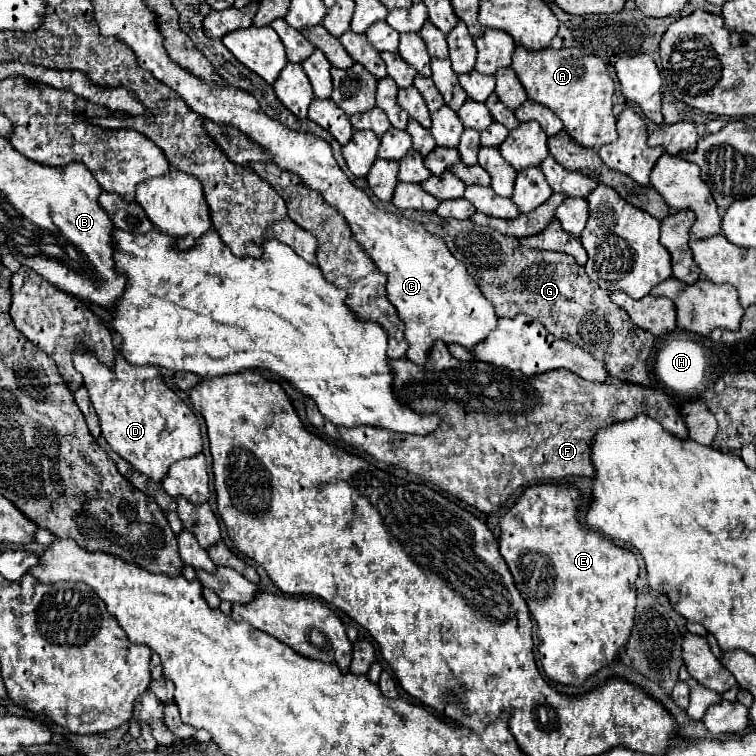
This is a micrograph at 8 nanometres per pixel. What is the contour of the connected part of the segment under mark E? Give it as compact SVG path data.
M538 484L524 490L506 516L500 518L500 554L506 560L516 588L526 600L532 618L538 624L540 662L546 676L564 686L580 686L604 666L618 658L620 648L628 644L634 626L638 562L632 552L614 546L608 538L582 528L576 520L578 490L572 486Z

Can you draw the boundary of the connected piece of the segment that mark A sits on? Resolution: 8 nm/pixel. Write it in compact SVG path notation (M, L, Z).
M516 46L512 54L512 70L526 88L528 98L548 106L564 122L564 130L580 146L600 150L604 144L610 144L618 138L616 118L612 114L614 82L608 76L602 58L584 54L578 48L546 48L542 52L530 52L522 46Z

